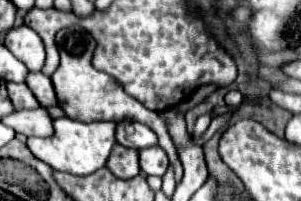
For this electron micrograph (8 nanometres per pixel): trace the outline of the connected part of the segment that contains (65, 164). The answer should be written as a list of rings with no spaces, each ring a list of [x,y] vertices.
[[[66,116],[54,120],[54,134],[50,138],[28,138],[28,148],[30,152],[52,166],[58,172],[68,172],[76,176],[88,176],[100,168],[104,168],[112,146],[116,144],[114,140],[114,122],[90,122],[82,124],[78,120],[70,120]]]

